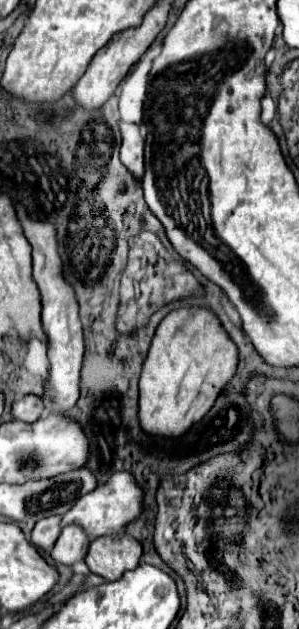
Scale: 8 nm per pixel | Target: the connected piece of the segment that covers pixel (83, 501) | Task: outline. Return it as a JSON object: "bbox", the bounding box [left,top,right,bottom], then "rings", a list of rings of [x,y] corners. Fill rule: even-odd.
{"bbox":[62,472,144,540],"rings":[[[114,472],[106,484],[78,498],[78,502],[62,516],[62,526],[78,522],[84,528],[84,532],[94,540],[100,536],[124,532],[124,528],[130,522],[138,520],[142,512],[144,512],[144,494],[134,476],[130,472]]]}

